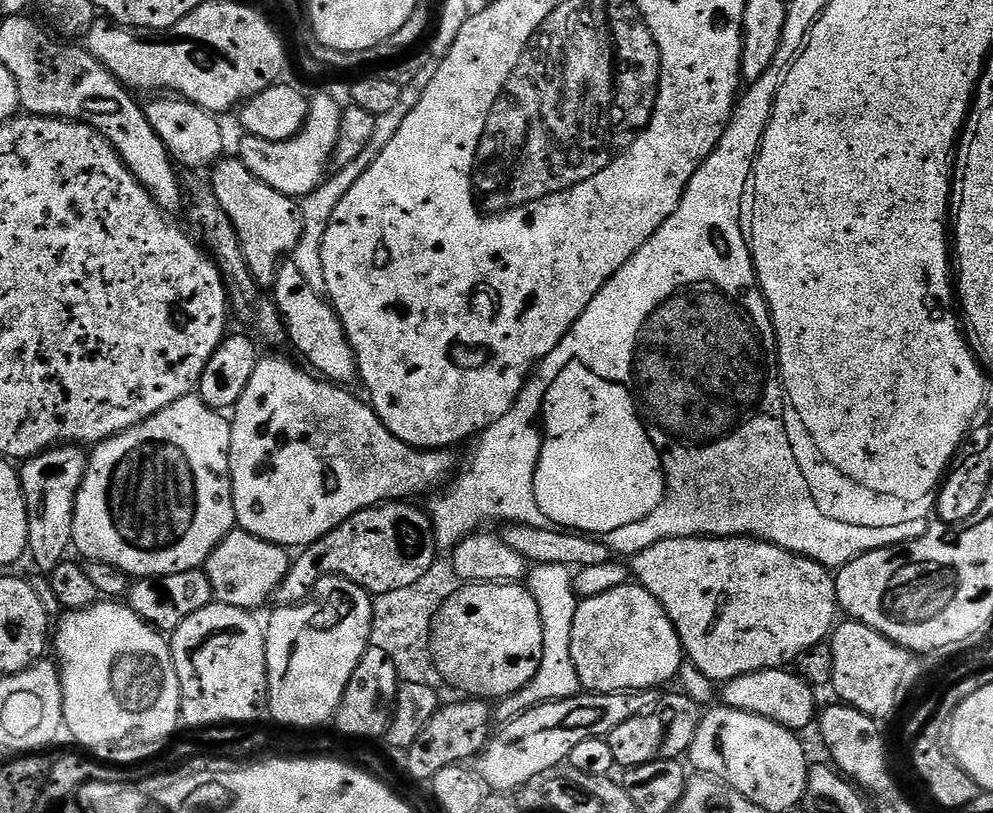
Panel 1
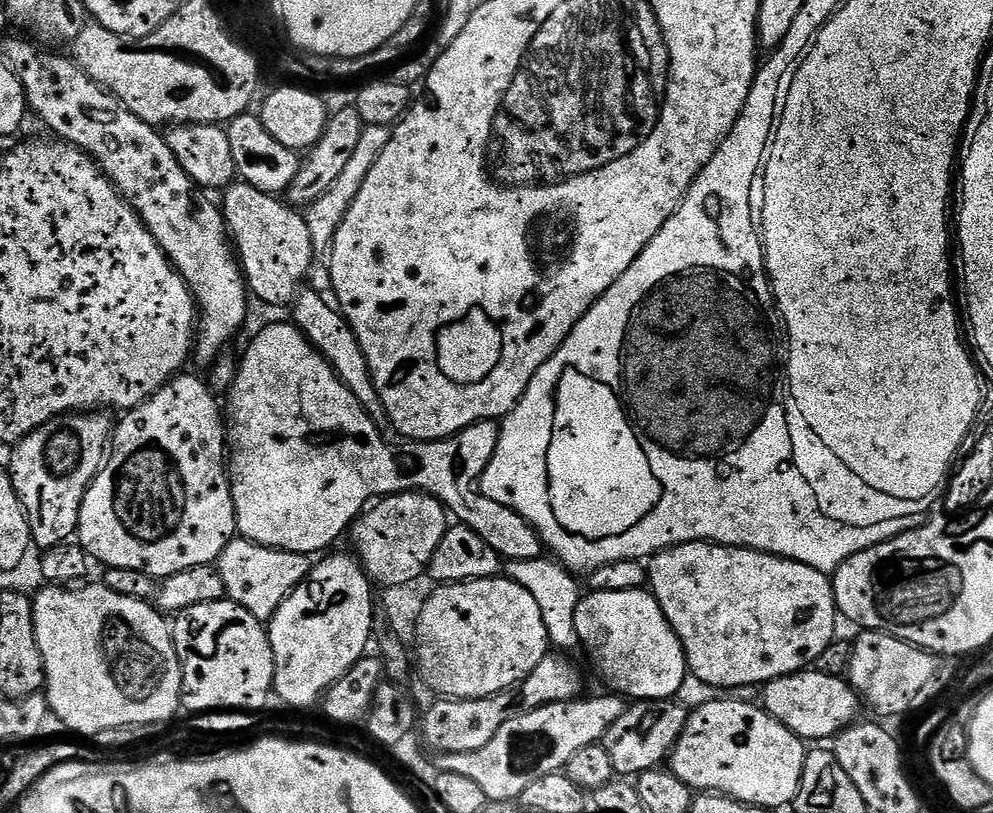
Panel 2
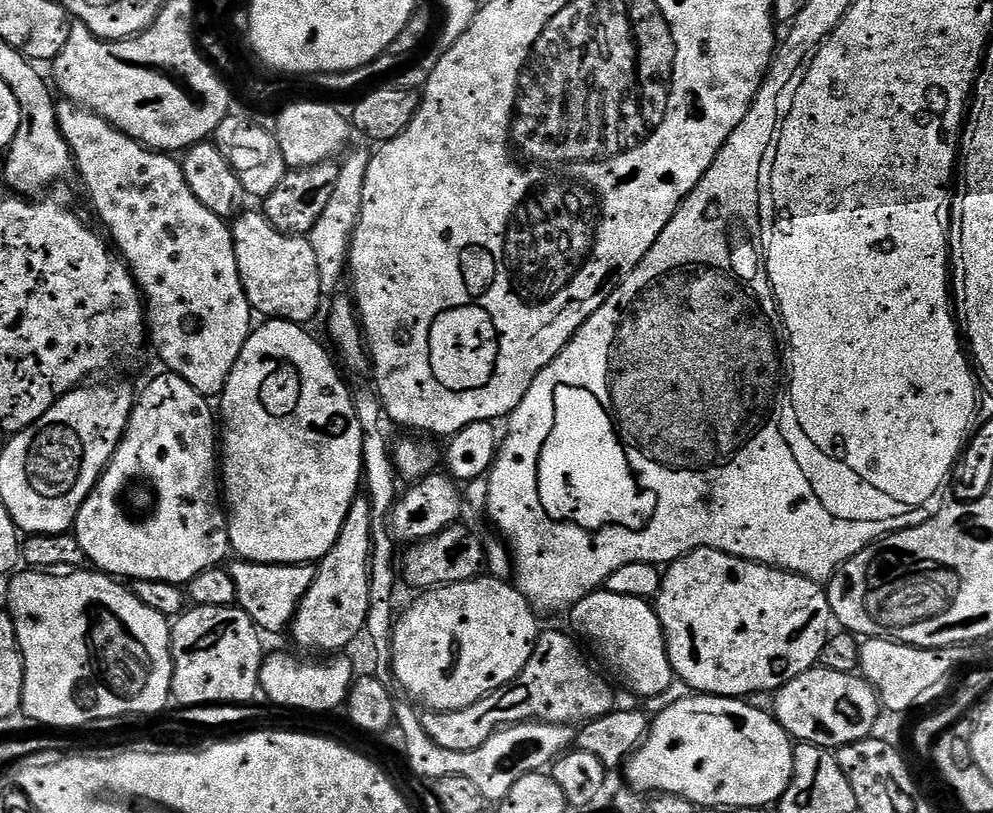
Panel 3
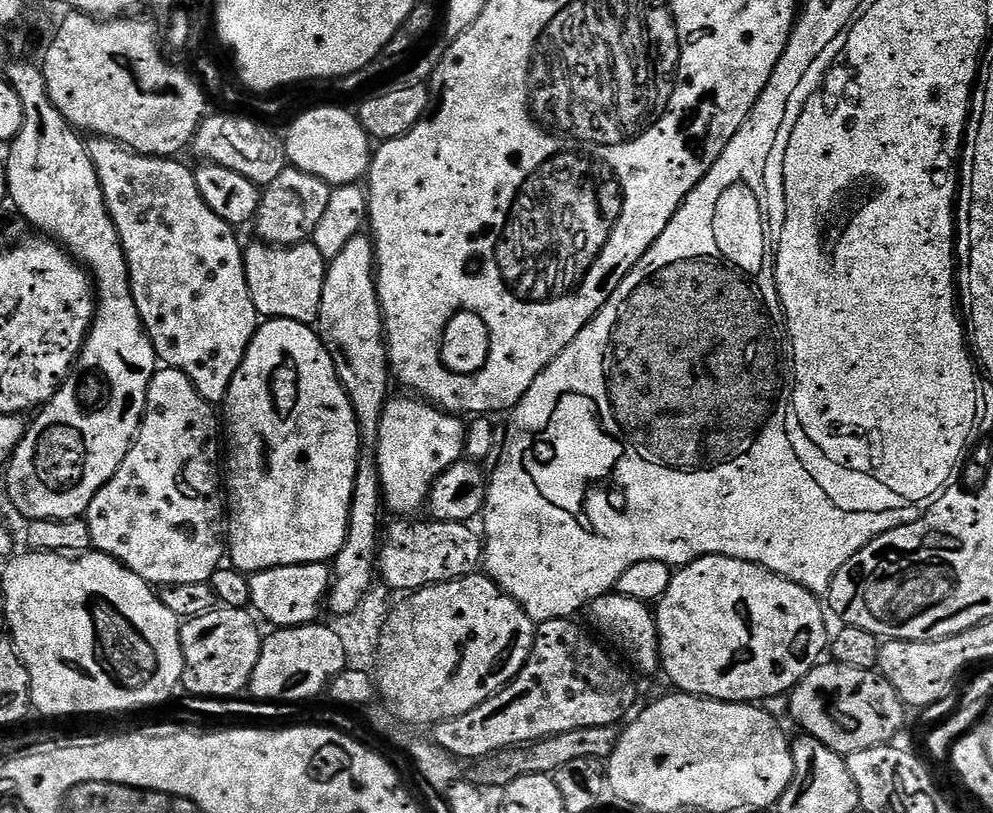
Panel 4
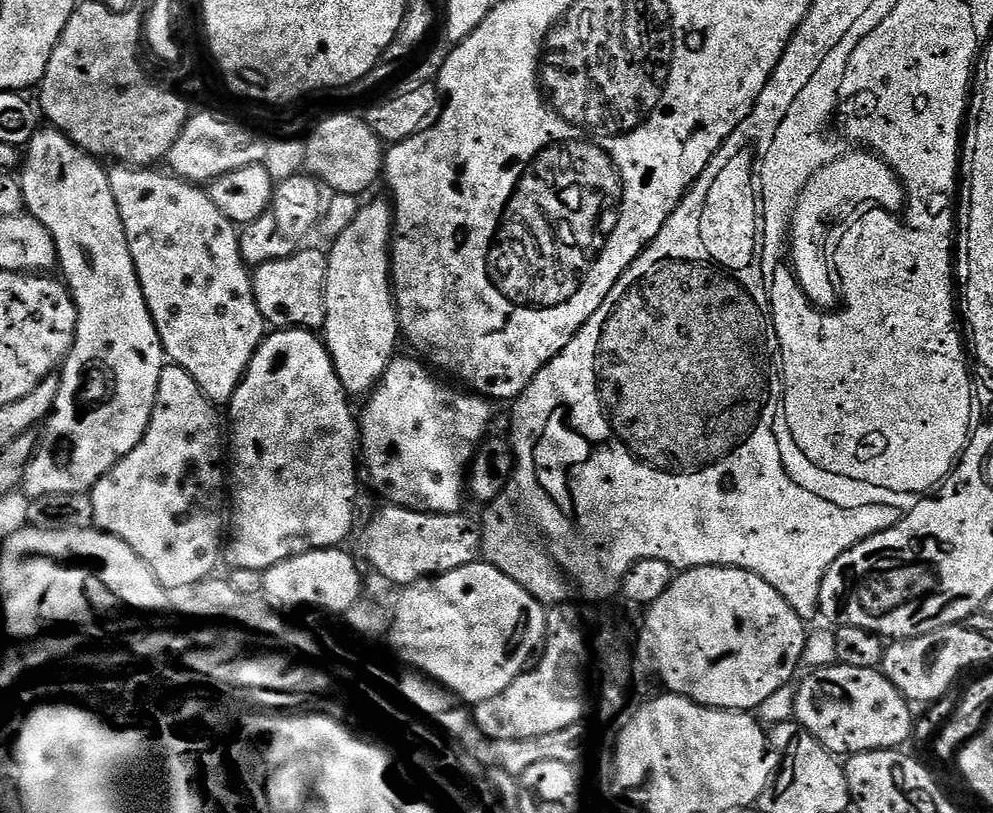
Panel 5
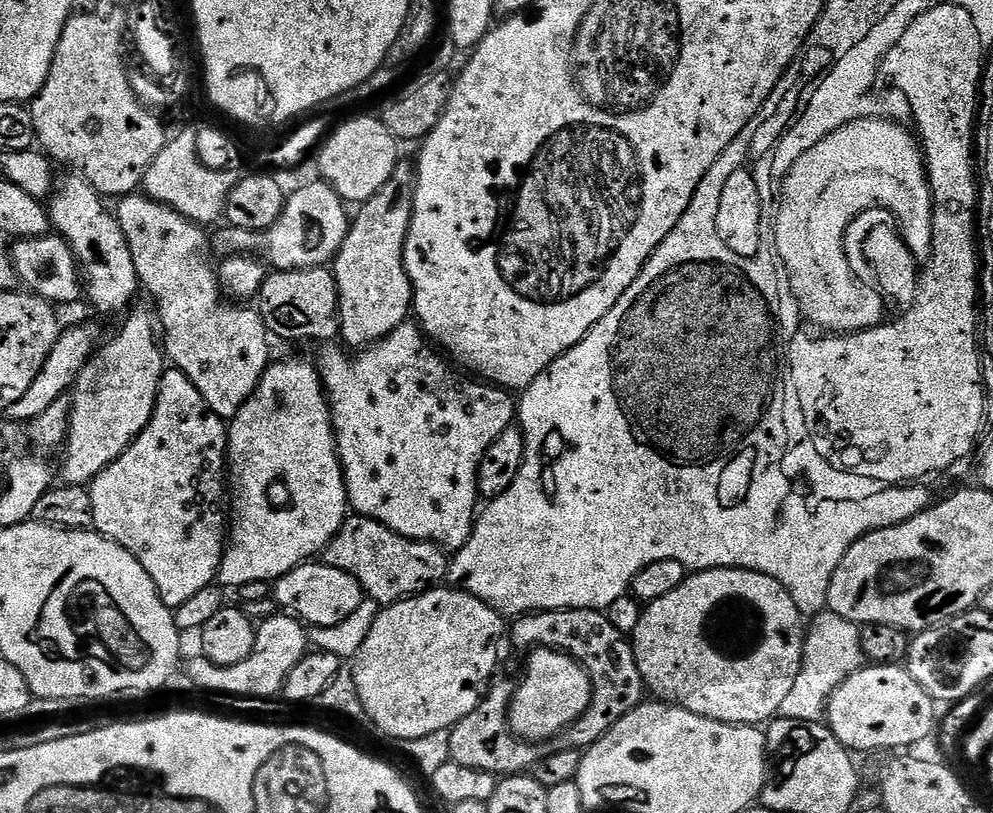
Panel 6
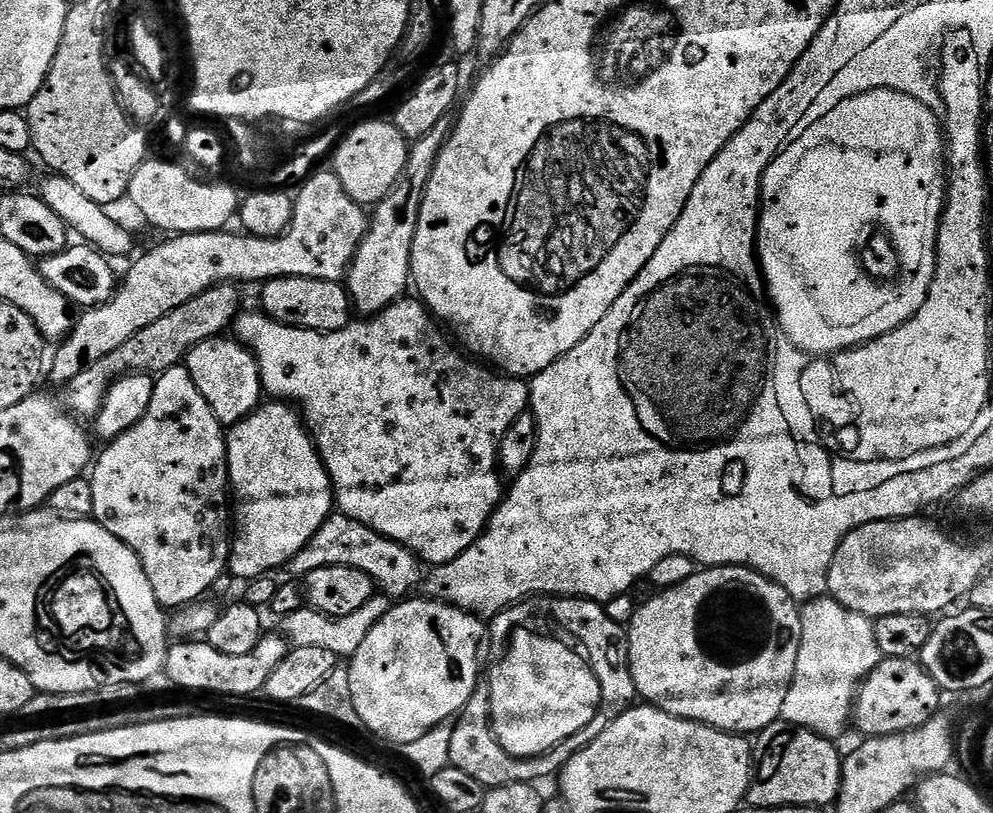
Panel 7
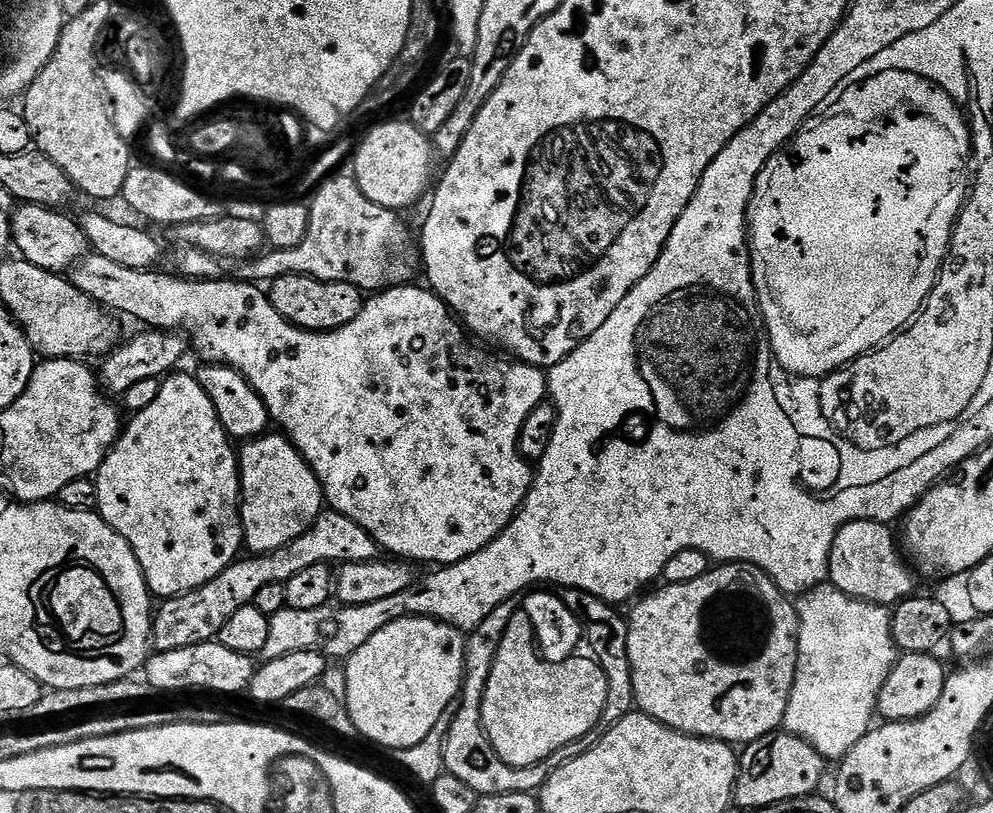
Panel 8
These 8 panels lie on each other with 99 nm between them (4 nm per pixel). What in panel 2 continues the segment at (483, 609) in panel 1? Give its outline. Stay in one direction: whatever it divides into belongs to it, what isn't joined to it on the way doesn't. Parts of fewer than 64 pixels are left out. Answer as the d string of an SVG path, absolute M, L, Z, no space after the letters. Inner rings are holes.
M503 575L492 577L490 580L463 580L461 584L440 584L429 596L424 608L421 610L421 618L417 622L414 637L416 654L414 650L414 664L420 667L419 679L433 688L440 698L450 700L477 700L487 696L496 696L500 692L515 689L521 681L524 681L542 662L542 658L549 655L550 643L547 636L546 623L542 620L542 611L538 608L530 591L523 589L516 581L505 578Z

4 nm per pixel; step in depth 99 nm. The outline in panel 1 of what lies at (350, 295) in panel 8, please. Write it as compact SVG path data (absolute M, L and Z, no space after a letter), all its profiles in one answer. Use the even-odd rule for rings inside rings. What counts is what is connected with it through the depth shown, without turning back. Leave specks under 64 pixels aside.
M239 158L228 159L221 159L211 169L210 187L218 202L222 202L222 210L230 214L230 222L234 222L234 230L242 242L242 254L246 254L246 266L250 266L250 274L254 274L261 288L268 290L276 281L280 265L289 254L296 251L302 238L304 216L293 197L266 186L266 182L257 178Z

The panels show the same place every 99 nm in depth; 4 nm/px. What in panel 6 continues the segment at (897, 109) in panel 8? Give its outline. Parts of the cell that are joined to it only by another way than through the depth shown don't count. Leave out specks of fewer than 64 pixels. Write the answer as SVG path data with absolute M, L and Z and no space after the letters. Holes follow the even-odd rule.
M882 118L868 120L865 124L852 124L852 128L845 128L842 132L837 132L837 134L831 136L831 139L820 144L820 147L816 148L816 151L809 152L808 156L804 156L804 159L800 160L800 163L796 166L795 172L792 172L791 180L788 180L787 193L782 197L782 208L778 214L777 246L775 250L783 253L784 260L788 263L788 268L791 268L792 283L795 285L796 292L799 293L800 298L803 300L804 308L806 308L809 313L813 312L817 320L828 321L829 328L838 328L847 323L848 320L850 330L862 331L883 320L880 314L880 300L876 300L876 296L872 296L872 292L868 292L868 288L856 288L856 284L852 284L852 276L848 276L848 268L844 268L844 256L840 256L840 235L841 232L845 230L844 225L848 222L849 217L851 217L853 213L860 211L862 206L880 201L880 204L886 204L888 208L895 209L900 215L902 224L904 224L902 230L904 230L904 236L906 236L906 240L908 240L907 245L913 257L920 262L931 257L933 240L932 189L928 182L928 170L924 167L924 156L921 149L918 147L917 137L913 135L907 127L904 129L903 126L905 127L903 123L897 122L895 119L883 120ZM846 305L853 306L853 308L856 309L851 312L850 318L846 317L844 314L848 310Z

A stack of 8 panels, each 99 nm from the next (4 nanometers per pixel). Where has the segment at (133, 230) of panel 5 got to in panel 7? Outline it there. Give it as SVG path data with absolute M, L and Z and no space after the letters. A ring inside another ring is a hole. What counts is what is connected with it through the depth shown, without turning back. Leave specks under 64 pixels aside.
M227 335L215 336L194 346L194 350L190 350L188 355L186 367L190 378L194 378L194 386L198 386L198 394L202 394L206 402L210 402L210 410L214 410L220 424L231 426L242 422L242 418L260 407L260 367L256 355L239 340Z

